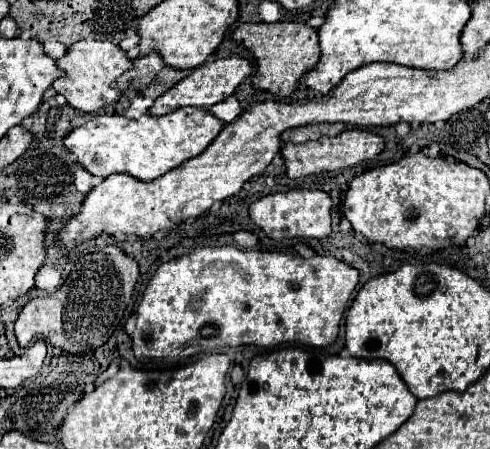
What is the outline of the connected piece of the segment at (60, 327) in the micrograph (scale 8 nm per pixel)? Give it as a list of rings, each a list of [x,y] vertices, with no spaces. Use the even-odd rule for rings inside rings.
[[[116,245],[82,255],[60,289],[52,295],[34,297],[24,305],[16,319],[18,345],[28,347],[34,339],[44,339],[68,353],[86,353],[104,345],[122,321],[138,277],[140,269],[136,259]]]

